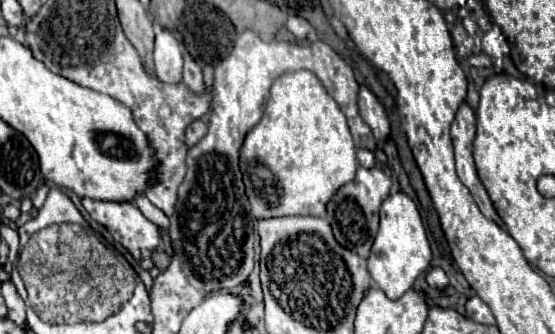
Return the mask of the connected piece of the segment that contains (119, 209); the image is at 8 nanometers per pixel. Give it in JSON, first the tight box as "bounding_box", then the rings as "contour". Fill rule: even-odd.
{"bounding_box":[81,197,161,269],"contour":[[[83,197],[81,205],[85,207],[85,211],[91,215],[93,221],[101,223],[107,227],[107,231],[113,235],[113,239],[117,243],[121,243],[139,263],[143,269],[151,269],[153,261],[151,261],[151,253],[155,251],[155,247],[159,245],[161,237],[159,237],[159,227],[155,223],[151,223],[131,201],[97,201],[97,199],[89,199]]]}

